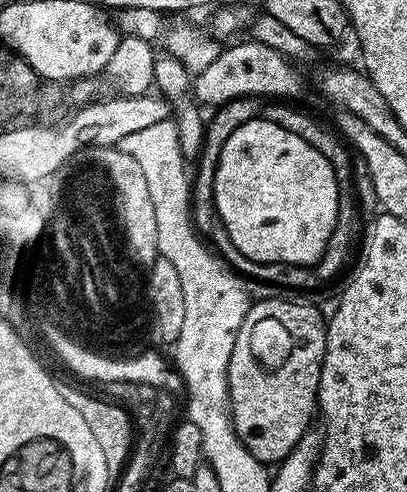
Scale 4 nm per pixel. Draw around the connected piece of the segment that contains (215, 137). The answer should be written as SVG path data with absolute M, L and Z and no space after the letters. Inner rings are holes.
M240 99L237 101L229 101L222 106L219 117L219 125L223 130L211 129L206 130L203 138L203 147L199 151L197 158L198 164L213 167L219 161L219 152L223 146L224 131L230 131L235 128L241 121L252 121L255 118L262 118L265 121L272 121L281 127L285 127L289 131L293 131L293 135L301 135L301 139L305 139L305 143L309 143L313 147L317 147L317 151L321 151L321 155L325 155L325 159L329 159L329 163L333 167L333 171L337 177L343 177L343 181L347 181L347 169L353 165L353 153L346 141L334 128L326 129L323 125L318 125L313 118L307 113L302 113L299 109L294 109L291 103L263 103L260 104L255 99ZM259 105L263 105L259 109Z

